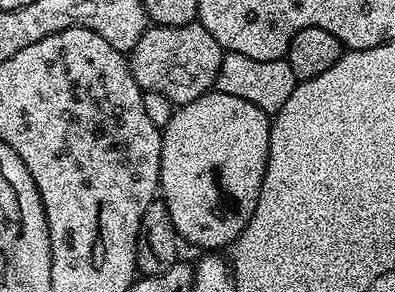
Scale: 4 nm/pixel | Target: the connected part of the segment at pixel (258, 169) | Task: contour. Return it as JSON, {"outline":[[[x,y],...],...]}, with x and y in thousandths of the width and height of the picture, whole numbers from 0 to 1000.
{"outline":[[[549,305],[529,312],[522,325],[496,332],[496,346],[458,356],[443,377],[435,414],[425,414],[425,428],[408,438],[410,452],[410,534],[405,538],[405,678],[410,692],[425,702],[425,729],[435,743],[435,771],[451,791],[453,822],[494,832],[501,846],[522,846],[511,853],[562,853],[552,846],[580,849],[600,818],[603,801],[628,771],[628,757],[638,743],[638,729],[648,716],[648,688],[658,675],[658,647],[668,620],[668,592],[673,589],[673,555],[678,551],[678,510],[684,507],[684,425],[686,397],[661,380],[638,346],[623,346],[610,332],[582,329],[577,315],[557,315]]]}

